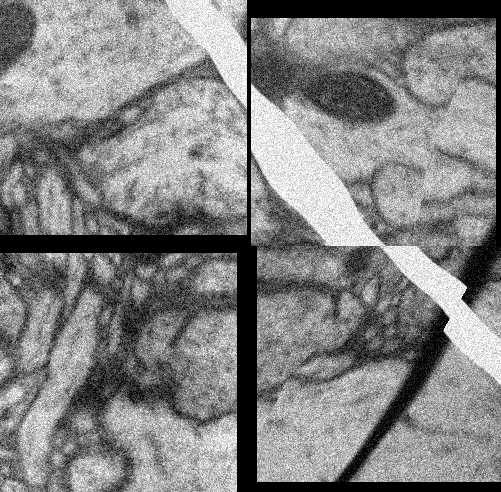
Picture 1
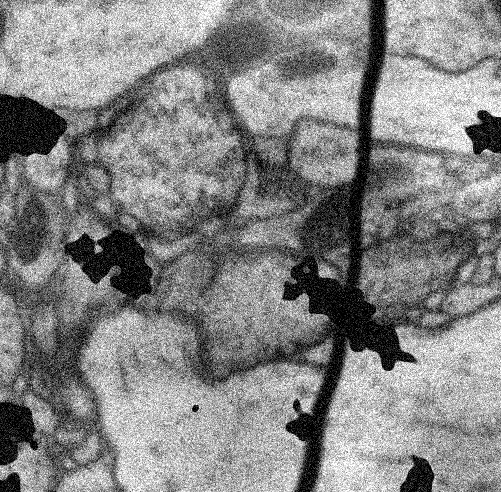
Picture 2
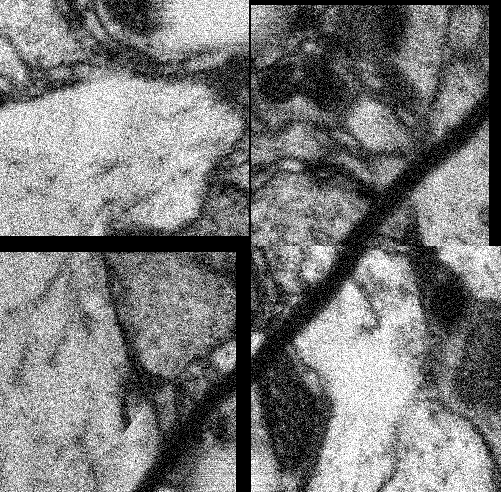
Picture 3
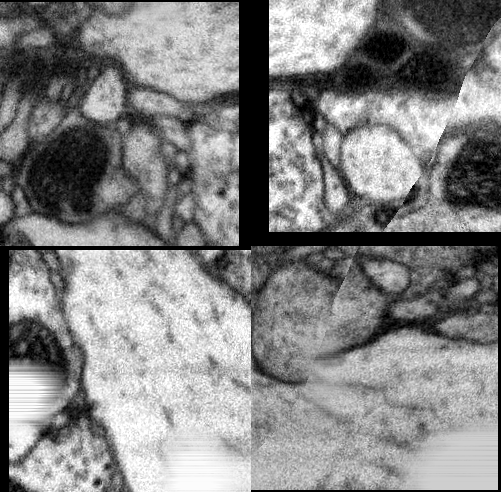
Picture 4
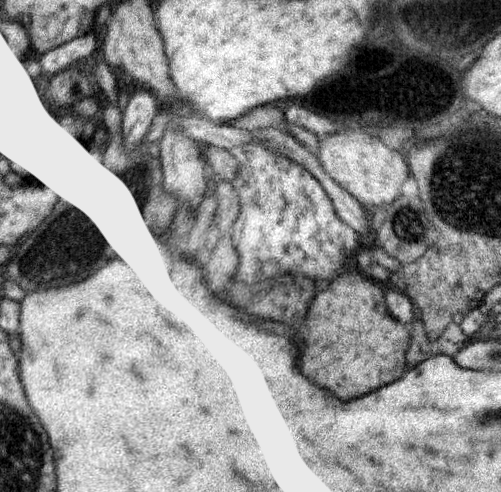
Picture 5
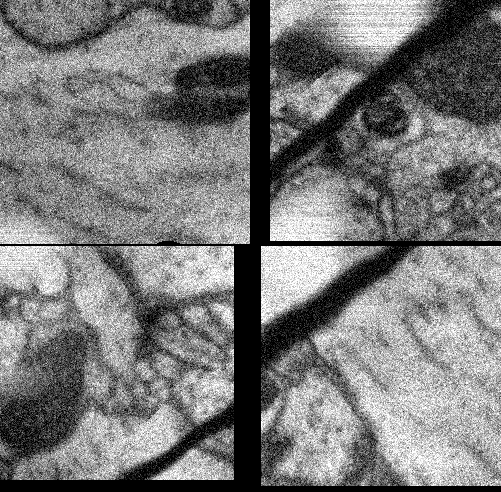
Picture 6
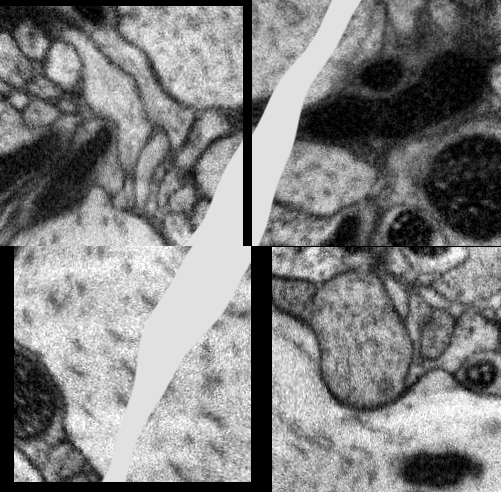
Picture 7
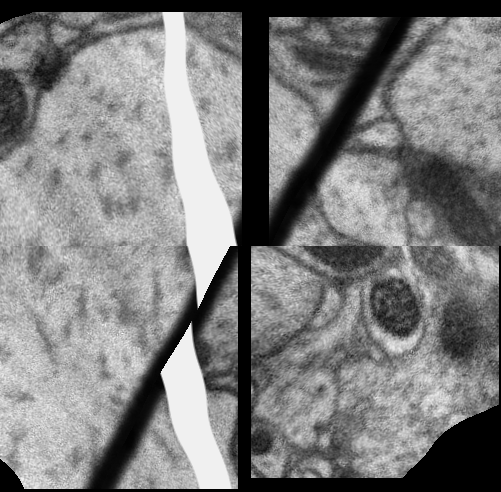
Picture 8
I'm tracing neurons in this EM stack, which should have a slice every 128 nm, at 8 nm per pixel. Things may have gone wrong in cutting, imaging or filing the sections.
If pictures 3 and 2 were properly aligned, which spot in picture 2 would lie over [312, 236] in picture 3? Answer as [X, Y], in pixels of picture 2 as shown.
[182, 177]

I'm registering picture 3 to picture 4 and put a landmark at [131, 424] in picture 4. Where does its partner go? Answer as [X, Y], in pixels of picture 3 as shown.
[74, 99]

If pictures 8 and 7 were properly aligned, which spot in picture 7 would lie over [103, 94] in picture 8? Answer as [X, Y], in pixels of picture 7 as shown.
[37, 283]

